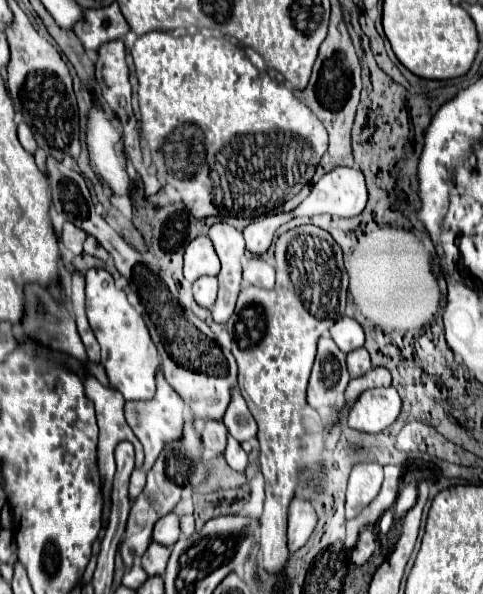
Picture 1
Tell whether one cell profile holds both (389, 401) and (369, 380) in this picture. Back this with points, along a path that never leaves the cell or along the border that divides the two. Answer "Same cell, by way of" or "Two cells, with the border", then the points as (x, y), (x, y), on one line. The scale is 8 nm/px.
Two cells, with the border (346, 411), (350, 409), (352, 403), (365, 390), (392, 385)

